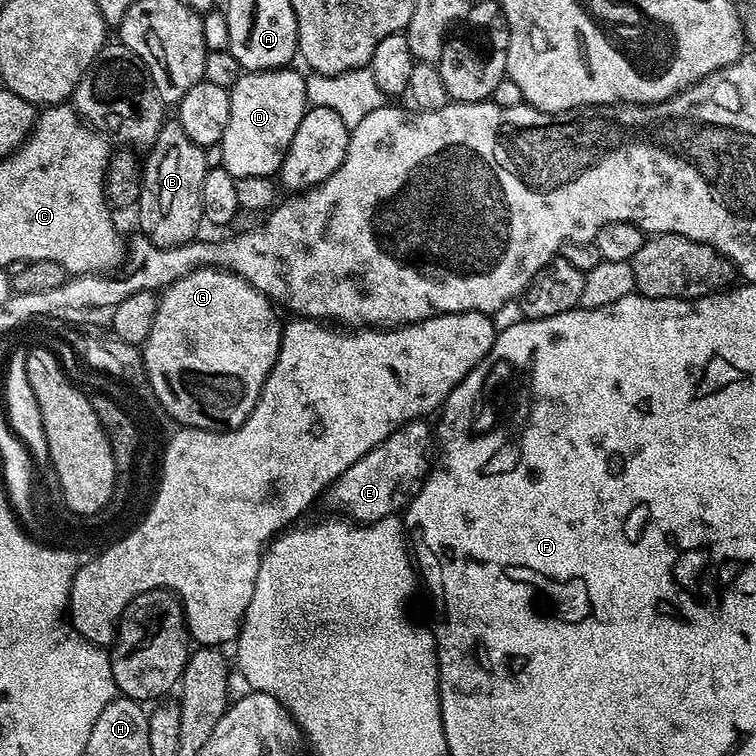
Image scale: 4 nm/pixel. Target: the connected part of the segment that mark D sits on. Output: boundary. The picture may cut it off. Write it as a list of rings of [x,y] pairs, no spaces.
[[[285,66],[267,72],[245,71],[230,90],[230,122],[226,122],[226,134],[219,144],[222,166],[237,180],[279,173],[294,130],[309,107],[305,77],[292,70]]]

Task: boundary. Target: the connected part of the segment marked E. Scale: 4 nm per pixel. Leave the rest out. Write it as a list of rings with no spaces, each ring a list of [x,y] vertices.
[[[421,418],[400,425],[397,432],[390,434],[390,438],[358,458],[350,470],[342,470],[338,479],[326,489],[326,501],[336,511],[333,513],[343,514],[358,524],[373,524],[399,513],[424,475],[428,439],[434,436],[433,425],[431,428],[428,423],[427,419]]]

